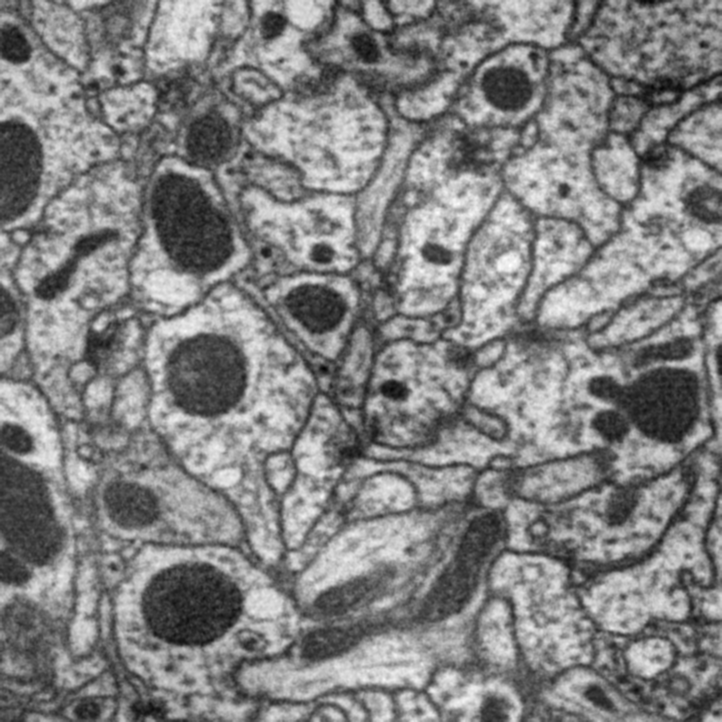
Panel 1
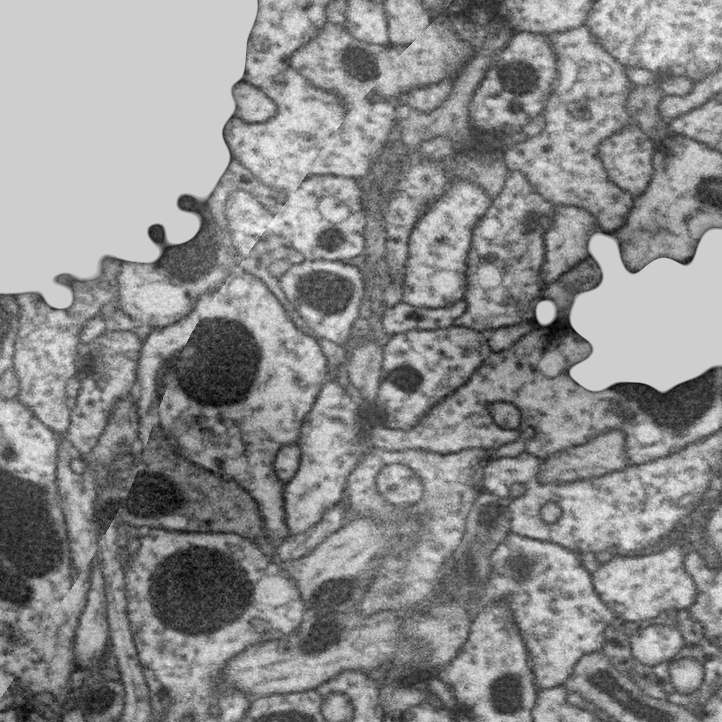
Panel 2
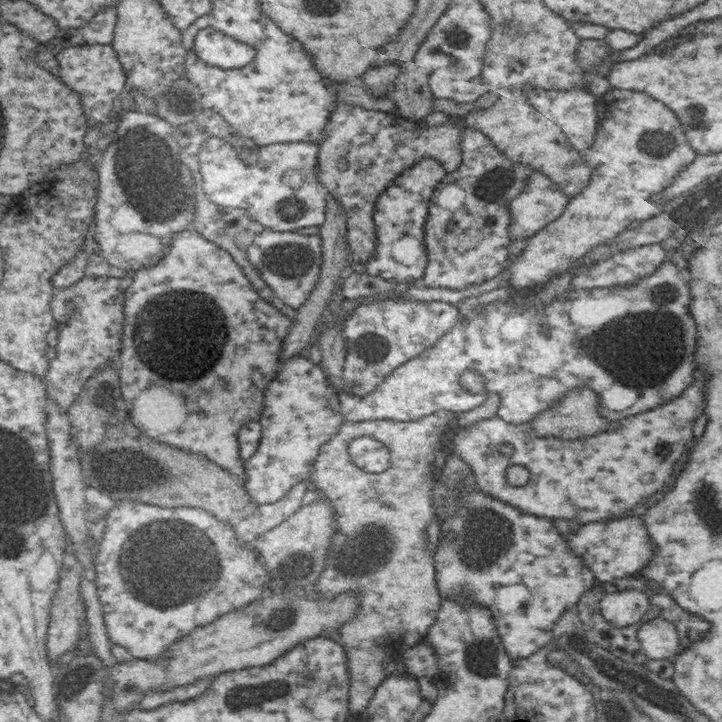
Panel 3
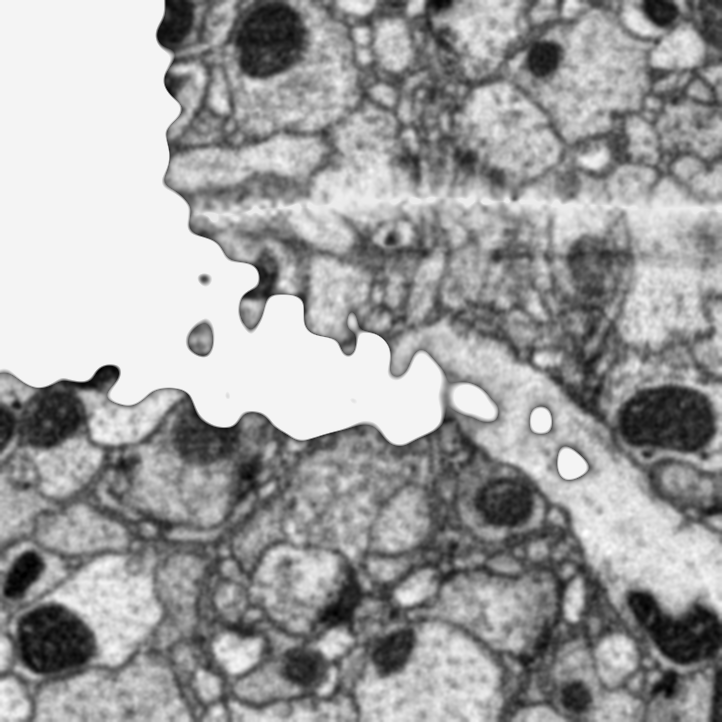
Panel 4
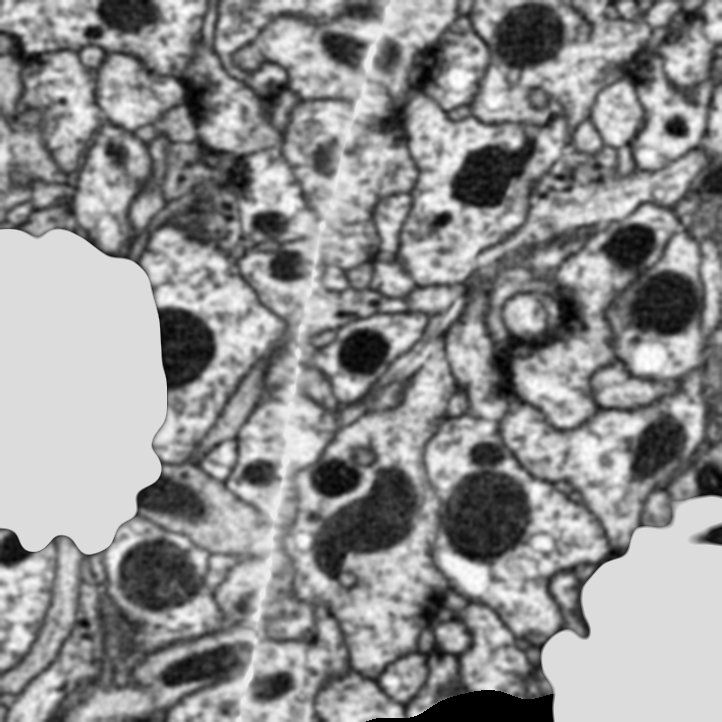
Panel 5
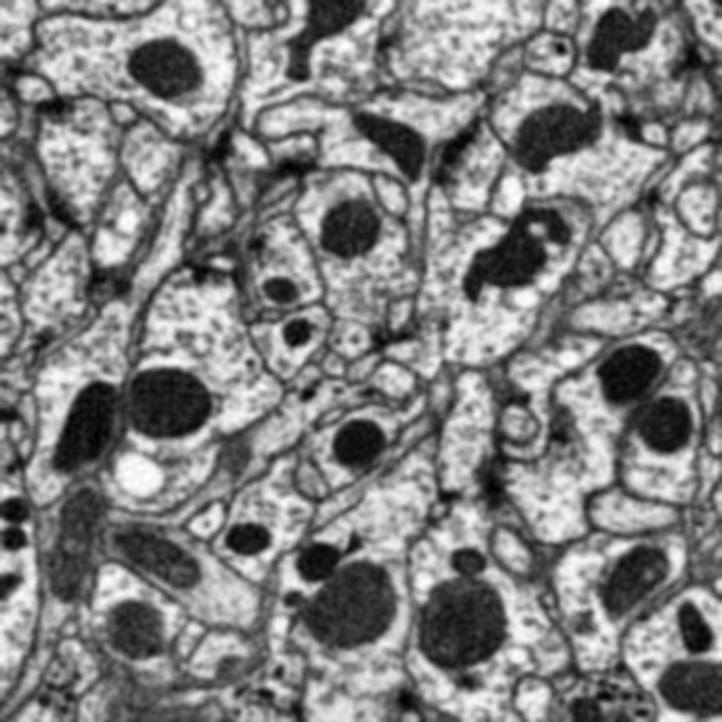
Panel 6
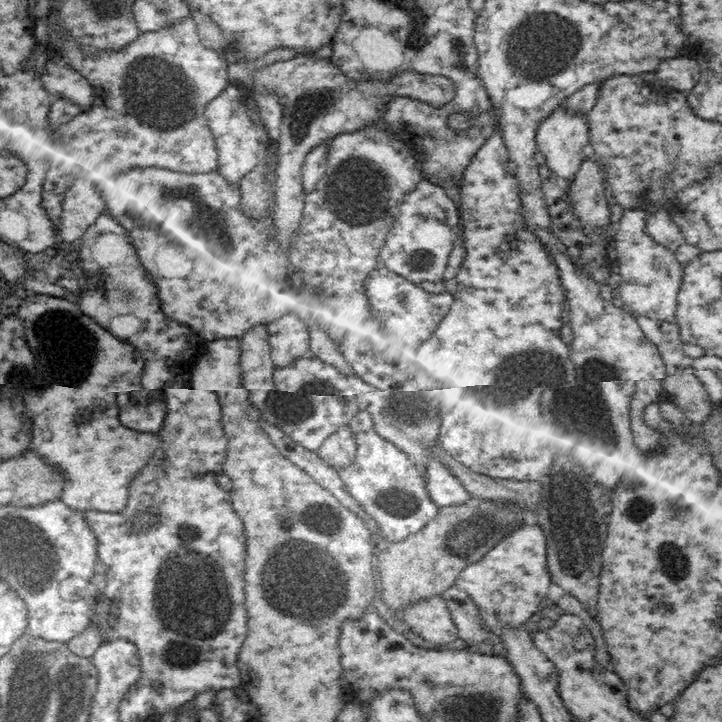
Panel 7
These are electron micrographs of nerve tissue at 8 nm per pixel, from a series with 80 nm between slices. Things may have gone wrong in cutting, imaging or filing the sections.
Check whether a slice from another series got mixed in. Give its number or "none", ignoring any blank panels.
4

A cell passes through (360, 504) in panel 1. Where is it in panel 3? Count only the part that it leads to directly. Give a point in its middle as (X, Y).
(371, 456)

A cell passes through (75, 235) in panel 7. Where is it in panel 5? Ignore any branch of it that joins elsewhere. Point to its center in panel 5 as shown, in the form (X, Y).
(617, 113)

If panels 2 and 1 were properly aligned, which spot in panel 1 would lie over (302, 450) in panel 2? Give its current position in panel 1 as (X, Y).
(294, 463)

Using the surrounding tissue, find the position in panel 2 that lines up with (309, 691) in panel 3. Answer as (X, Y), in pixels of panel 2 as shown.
(336, 721)

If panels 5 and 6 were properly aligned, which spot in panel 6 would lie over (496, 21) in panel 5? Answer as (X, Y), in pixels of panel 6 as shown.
(518, 123)

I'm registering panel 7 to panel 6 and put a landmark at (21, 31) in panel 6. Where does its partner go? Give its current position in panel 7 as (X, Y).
(696, 13)

